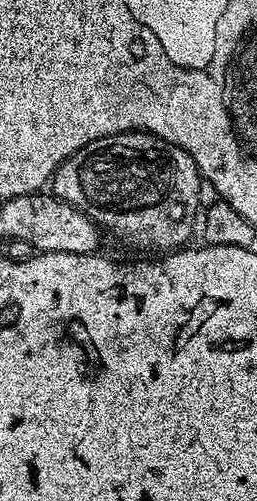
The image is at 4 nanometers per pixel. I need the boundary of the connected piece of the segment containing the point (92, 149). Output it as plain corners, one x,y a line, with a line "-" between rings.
134,131
104,136
83,146
58,166
51,181
52,195
90,216
108,235
110,232
115,239
137,248
165,248
161,250
180,250
192,241
193,215
201,204
201,188
201,173
183,149
150,132

